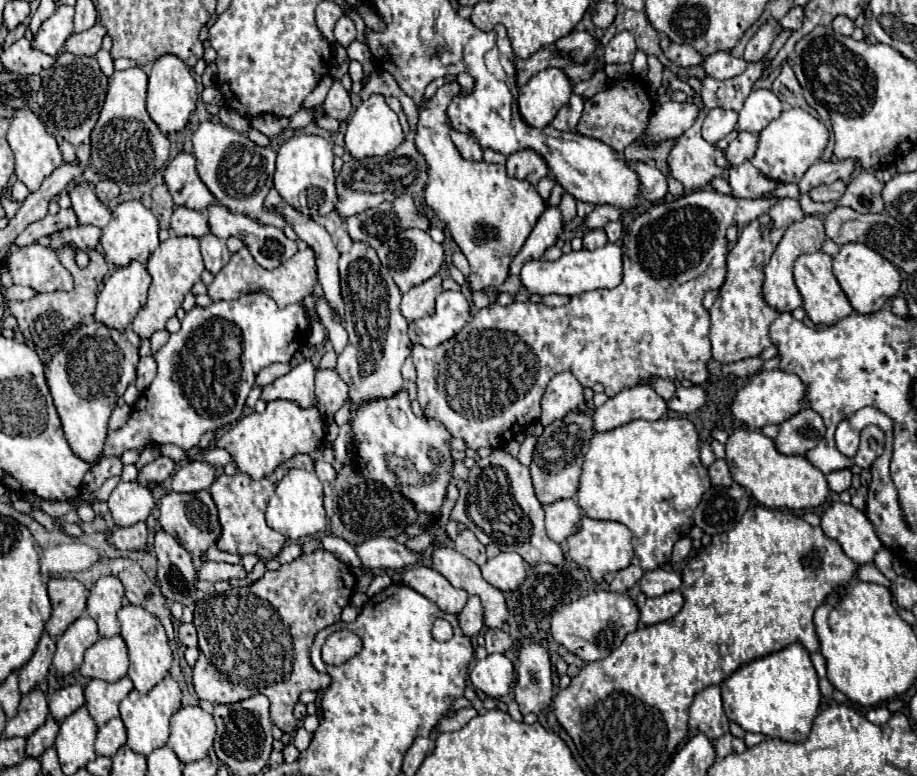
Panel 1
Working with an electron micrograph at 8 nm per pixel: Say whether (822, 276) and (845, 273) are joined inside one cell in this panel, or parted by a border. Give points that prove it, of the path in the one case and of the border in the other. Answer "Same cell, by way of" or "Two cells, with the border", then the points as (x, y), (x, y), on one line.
Two cells, with the border (833, 257), (834, 276), (836, 276), (838, 284), (846, 293), (855, 313)

